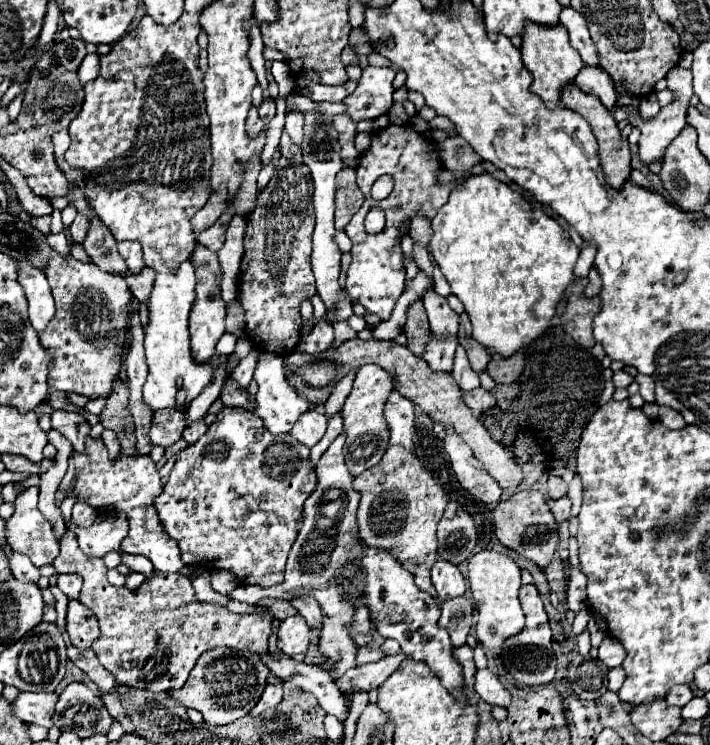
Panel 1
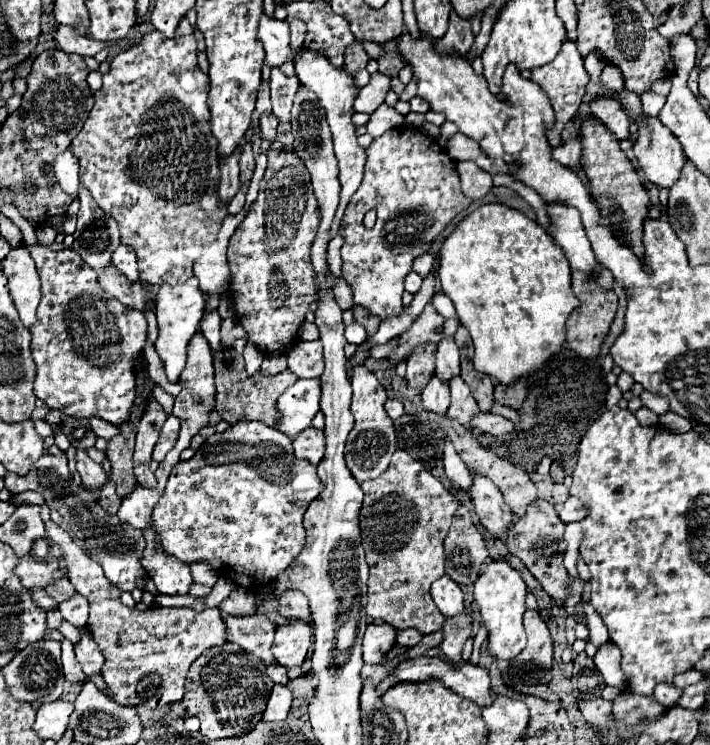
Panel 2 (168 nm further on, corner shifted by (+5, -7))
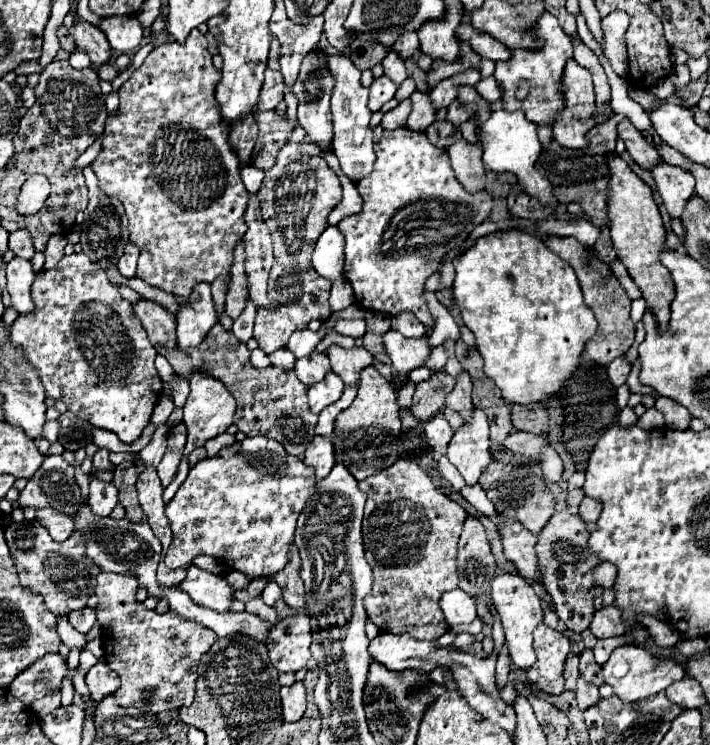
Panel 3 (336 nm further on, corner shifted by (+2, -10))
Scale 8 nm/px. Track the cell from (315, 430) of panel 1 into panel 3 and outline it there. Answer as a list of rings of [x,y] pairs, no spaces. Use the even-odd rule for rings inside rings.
[[[314,436],[314,440],[306,448],[304,464],[312,466],[316,470],[316,480],[326,478],[330,474],[332,466],[336,464],[336,460],[334,460],[334,448],[332,448],[330,438],[326,438],[326,436]]]

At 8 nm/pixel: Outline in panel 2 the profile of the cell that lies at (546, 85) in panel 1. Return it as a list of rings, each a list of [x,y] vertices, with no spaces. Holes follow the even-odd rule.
[[[565,41],[563,47],[561,47],[561,53],[547,65],[539,67],[539,69],[533,69],[531,71],[531,79],[549,95],[551,99],[551,105],[555,109],[555,123],[553,123],[553,129],[547,131],[547,141],[551,147],[559,147],[563,141],[561,141],[561,131],[565,127],[567,121],[571,121],[581,105],[581,99],[585,95],[585,85],[589,83],[589,75],[583,67],[583,57],[581,53],[577,51],[575,43],[573,41]]]

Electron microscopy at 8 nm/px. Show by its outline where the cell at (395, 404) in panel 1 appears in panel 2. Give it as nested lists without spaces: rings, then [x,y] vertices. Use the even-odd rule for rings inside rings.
[[[387,399],[385,411],[387,411],[387,415],[389,415],[391,419],[399,419],[399,417],[405,413],[405,411],[403,411],[403,403],[397,401],[397,399]]]

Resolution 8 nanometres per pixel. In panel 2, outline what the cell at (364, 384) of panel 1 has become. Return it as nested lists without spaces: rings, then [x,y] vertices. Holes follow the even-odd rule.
[[[357,365],[353,369],[353,401],[351,401],[351,413],[355,417],[355,427],[351,429],[347,443],[345,443],[345,461],[357,483],[363,483],[367,479],[379,477],[391,461],[391,455],[397,451],[397,439],[393,421],[387,417],[383,405],[387,401],[387,393],[383,385],[377,381],[377,377],[365,367]]]

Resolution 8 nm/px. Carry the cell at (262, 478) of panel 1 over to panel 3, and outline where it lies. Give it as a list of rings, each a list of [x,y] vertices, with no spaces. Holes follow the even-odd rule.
[[[254,436],[224,446],[216,456],[200,460],[190,468],[188,478],[178,488],[176,496],[166,504],[166,516],[174,540],[164,558],[168,568],[182,568],[192,564],[198,554],[214,556],[234,570],[244,572],[250,578],[268,578],[282,570],[288,562],[288,552],[294,544],[294,530],[306,500],[314,494],[316,478],[314,470],[300,458],[288,454],[282,444],[266,436]]]

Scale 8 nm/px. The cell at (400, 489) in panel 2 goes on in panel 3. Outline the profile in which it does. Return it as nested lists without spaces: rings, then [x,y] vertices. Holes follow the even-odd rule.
[[[400,458],[390,468],[362,480],[360,490],[368,494],[364,508],[364,548],[366,560],[374,572],[374,586],[364,600],[368,618],[388,632],[408,632],[416,640],[436,640],[448,632],[448,624],[438,606],[442,592],[458,586],[456,574],[456,546],[462,532],[462,522],[466,520],[466,510],[444,496],[430,480],[430,476],[414,462]]]

